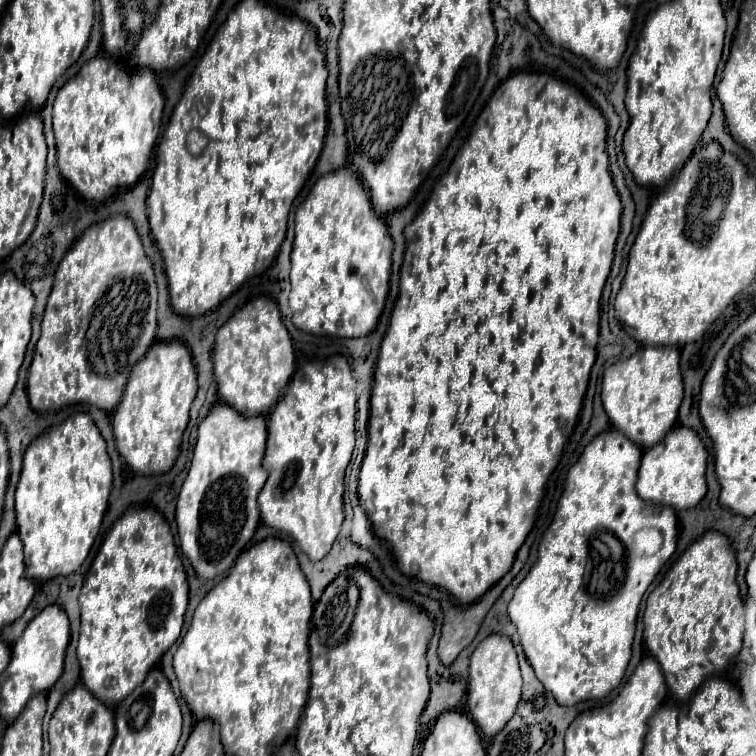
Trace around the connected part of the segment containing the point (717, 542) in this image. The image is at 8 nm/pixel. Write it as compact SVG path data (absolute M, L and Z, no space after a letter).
M708 532L694 542L666 572L646 600L644 642L658 660L676 700L690 700L712 674L724 670L742 648L742 600L736 586L736 554L720 532Z

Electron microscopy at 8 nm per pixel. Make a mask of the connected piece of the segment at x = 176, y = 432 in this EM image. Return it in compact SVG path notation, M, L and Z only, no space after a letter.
M156 342L144 360L132 370L112 426L116 446L124 462L142 476L170 472L180 456L182 436L188 426L190 404L196 396L196 368L188 348L180 342Z

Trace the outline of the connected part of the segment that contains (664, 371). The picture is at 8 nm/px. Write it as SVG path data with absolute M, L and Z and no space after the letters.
M644 346L628 360L612 364L604 372L602 402L616 430L624 432L640 448L652 448L676 426L682 402L680 350L676 346Z

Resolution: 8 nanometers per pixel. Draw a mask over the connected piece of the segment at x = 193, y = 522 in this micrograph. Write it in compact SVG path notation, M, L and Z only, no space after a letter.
M218 402L198 428L198 442L190 472L176 504L180 548L192 562L198 578L210 580L230 572L244 546L260 526L258 492L268 480L262 466L266 452L266 418L244 418L228 404Z

